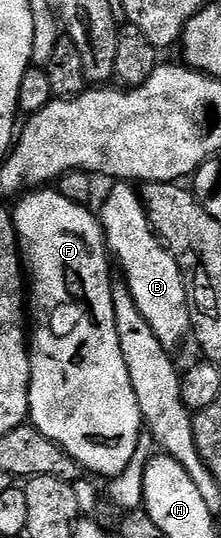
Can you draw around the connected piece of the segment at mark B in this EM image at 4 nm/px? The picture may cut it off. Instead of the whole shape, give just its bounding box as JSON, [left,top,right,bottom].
[98,181,192,351]

